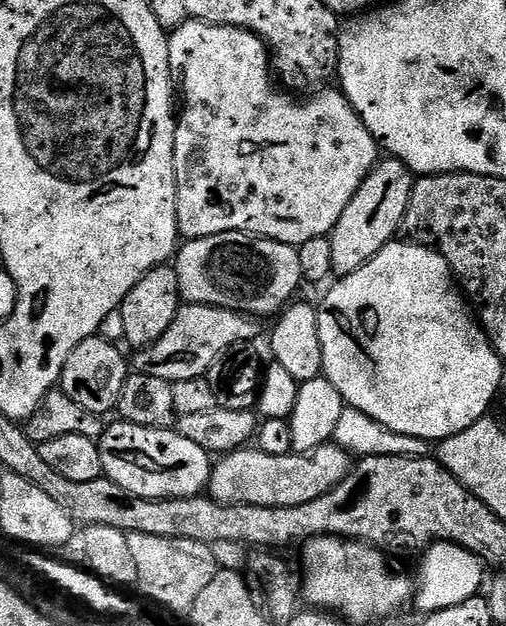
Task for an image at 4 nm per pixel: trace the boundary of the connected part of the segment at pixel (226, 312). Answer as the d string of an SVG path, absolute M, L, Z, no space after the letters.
M184 302L177 317L173 317L173 325L161 333L156 343L134 352L134 370L140 375L161 377L161 381L172 384L204 378L213 361L221 358L233 345L255 343L258 340L259 323L258 318L244 315L241 311Z

